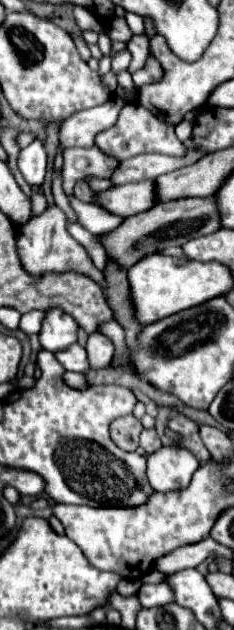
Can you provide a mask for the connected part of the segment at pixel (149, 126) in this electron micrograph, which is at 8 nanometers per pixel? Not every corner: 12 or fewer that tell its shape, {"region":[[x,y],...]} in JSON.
{"region":[[132,102],[96,136],[102,152],[184,156],[174,124]]}

